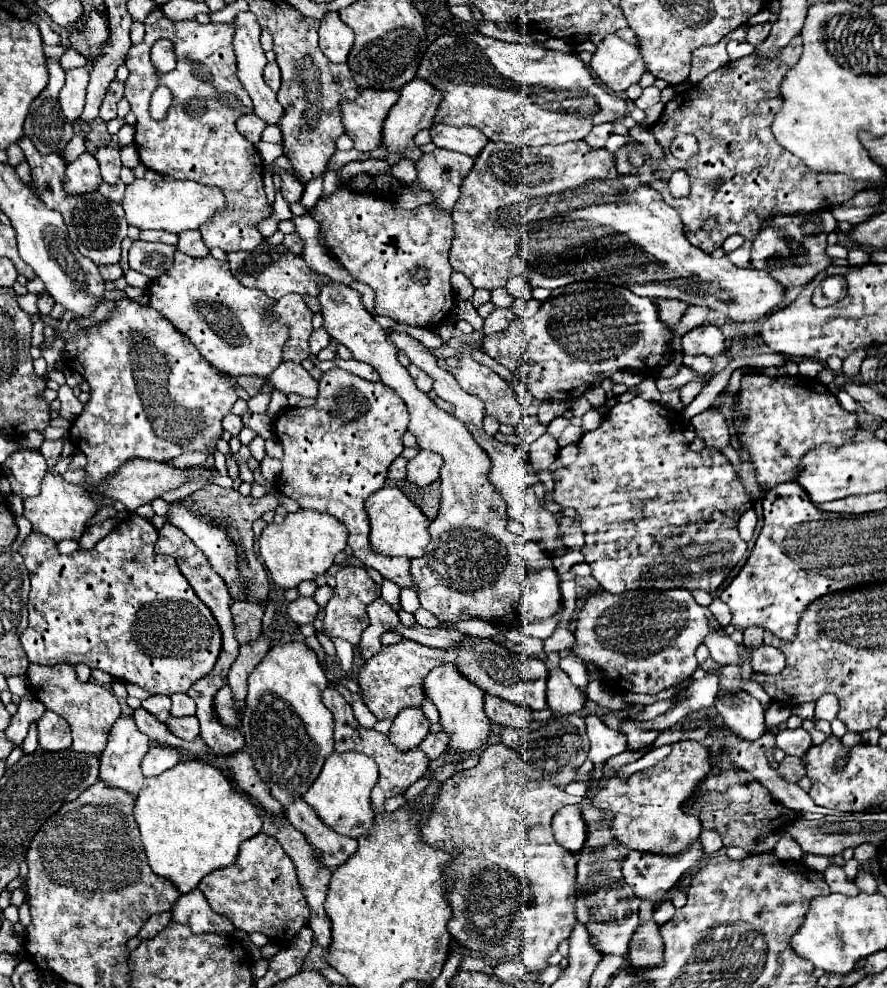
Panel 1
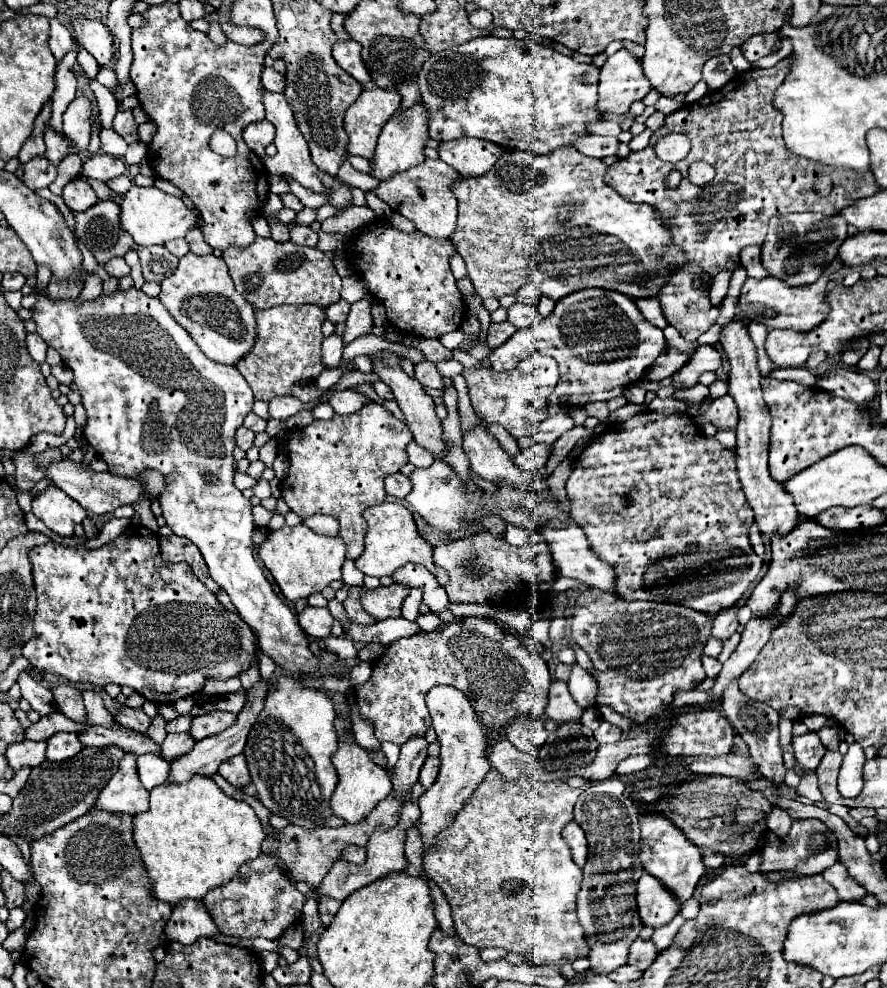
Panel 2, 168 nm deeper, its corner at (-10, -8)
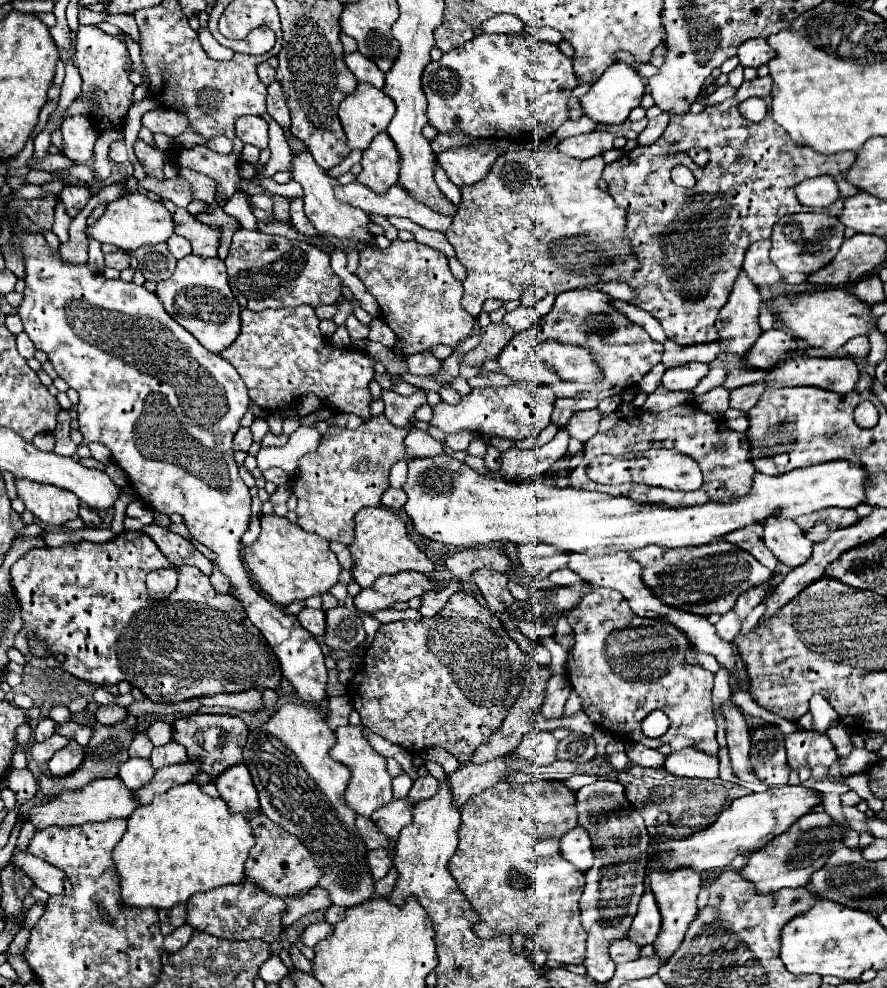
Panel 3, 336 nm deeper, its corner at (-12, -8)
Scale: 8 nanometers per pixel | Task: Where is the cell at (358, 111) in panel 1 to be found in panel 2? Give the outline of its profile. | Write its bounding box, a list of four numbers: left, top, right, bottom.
[345,86,401,160]

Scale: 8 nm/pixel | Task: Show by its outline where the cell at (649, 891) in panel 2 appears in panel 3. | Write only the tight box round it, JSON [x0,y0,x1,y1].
[625,892,661,946]

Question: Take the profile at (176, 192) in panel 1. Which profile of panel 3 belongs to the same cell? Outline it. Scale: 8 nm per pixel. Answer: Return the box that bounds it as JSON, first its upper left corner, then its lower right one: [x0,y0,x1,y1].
[85,190,173,252]

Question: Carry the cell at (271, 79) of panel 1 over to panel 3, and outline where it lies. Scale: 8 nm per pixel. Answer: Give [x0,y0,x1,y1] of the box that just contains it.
[257,62,275,86]

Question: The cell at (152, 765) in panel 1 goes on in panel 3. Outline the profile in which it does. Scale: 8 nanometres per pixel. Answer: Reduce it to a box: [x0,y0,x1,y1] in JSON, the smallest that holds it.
[117,758,155,790]

